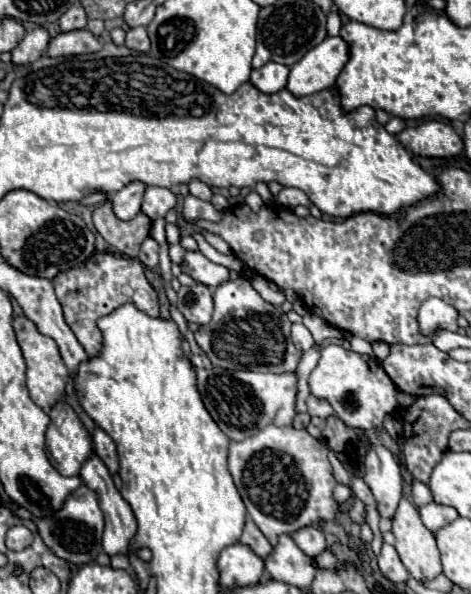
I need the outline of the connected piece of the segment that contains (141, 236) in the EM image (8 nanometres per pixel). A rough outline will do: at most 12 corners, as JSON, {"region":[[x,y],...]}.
{"region":[[111,203],[93,213],[95,229],[127,257],[149,237],[149,217],[119,221]]}

